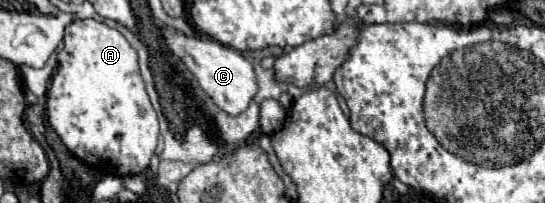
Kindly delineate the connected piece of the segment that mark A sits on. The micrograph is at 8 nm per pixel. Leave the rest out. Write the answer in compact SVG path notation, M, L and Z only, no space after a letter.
M74 19L64 35L64 49L58 53L58 69L46 97L46 111L52 129L72 155L108 175L134 175L148 167L158 143L158 117L152 109L144 79L138 69L138 55L126 37L106 23L94 19Z

